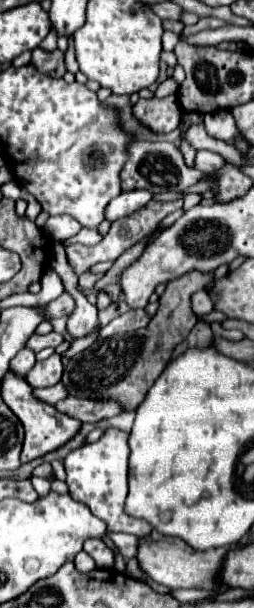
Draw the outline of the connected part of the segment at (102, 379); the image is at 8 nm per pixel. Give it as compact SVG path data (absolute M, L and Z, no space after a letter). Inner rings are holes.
M190 270L172 282L166 282L166 290L160 296L158 312L150 320L148 326L128 332L116 334L112 338L98 338L90 348L76 354L64 366L62 384L68 390L68 396L88 398L88 400L114 400L122 406L124 412L132 412L142 402L146 390L152 386L156 376L164 370L176 344L184 342L188 332L198 322L196 314L190 308L190 296L214 280L214 272Z

